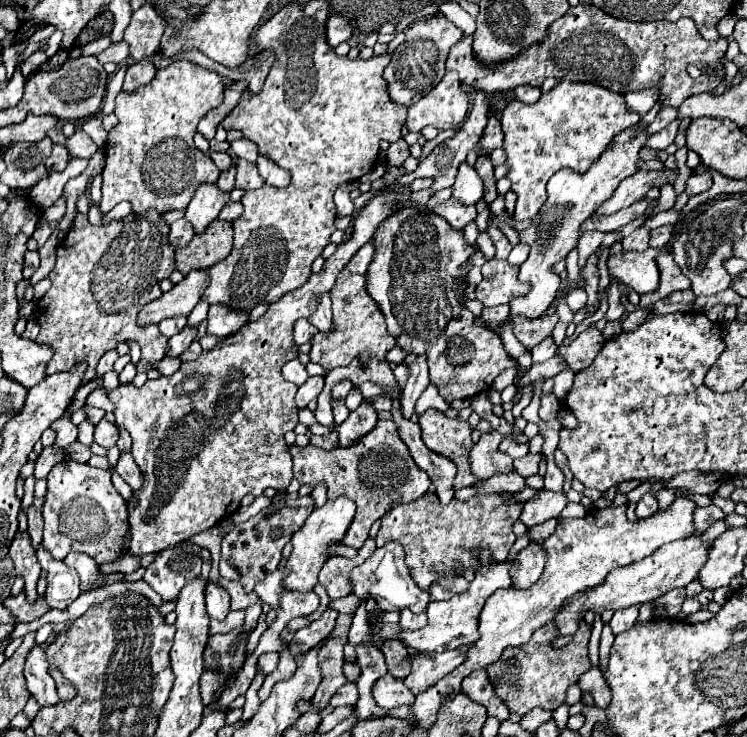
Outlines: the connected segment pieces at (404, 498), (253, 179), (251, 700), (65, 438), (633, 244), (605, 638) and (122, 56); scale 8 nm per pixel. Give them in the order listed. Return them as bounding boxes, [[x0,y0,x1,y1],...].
[[290,421,430,549],[236,159,264,189],[240,673,264,721],[52,413,78,449],[622,227,650,251],[600,625,614,673],[96,41,130,65]]

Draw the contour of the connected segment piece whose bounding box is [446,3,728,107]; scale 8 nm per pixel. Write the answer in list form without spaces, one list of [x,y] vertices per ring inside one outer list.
[[[580,3],[548,27],[548,37],[540,45],[532,45],[528,51],[512,61],[492,65],[476,63],[472,51],[472,37],[462,37],[452,47],[446,67],[448,71],[456,71],[460,75],[460,83],[492,93],[510,91],[518,85],[542,85],[542,81],[550,73],[558,81],[590,81],[616,93],[640,91],[644,87],[660,85],[660,97],[664,97],[664,107],[680,107],[684,99],[704,91],[712,91],[720,83],[720,77],[700,75],[698,79],[692,79],[686,67],[690,63],[698,69],[712,65],[720,71],[720,59],[724,57],[726,47],[728,41],[724,37],[720,37],[718,41],[706,41],[702,35],[698,35],[692,19],[680,19],[676,23],[632,23],[610,17],[594,5]]]

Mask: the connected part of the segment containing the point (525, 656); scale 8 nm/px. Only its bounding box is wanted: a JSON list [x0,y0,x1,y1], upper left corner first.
[486,621,590,715]

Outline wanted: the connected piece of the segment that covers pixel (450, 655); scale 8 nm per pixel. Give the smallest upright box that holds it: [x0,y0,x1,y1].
[404,651,466,693]

